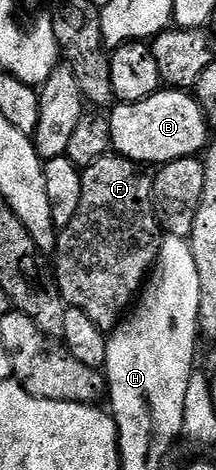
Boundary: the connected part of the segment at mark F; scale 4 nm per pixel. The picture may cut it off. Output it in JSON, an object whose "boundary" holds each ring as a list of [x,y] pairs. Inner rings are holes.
{"boundary":[[[118,155],[97,159],[97,163],[82,170],[82,175],[81,203],[77,207],[77,215],[73,215],[73,223],[69,223],[69,227],[57,233],[53,272],[55,282],[59,284],[59,293],[68,306],[89,315],[98,329],[110,331],[132,308],[159,254],[161,230],[151,202],[155,179],[148,166]]]}

